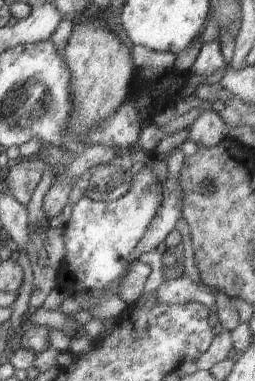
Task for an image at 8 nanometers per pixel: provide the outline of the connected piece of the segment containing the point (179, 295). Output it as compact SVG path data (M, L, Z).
M185 274L178 278L166 277L157 288L156 298L162 304L182 304L194 301L204 304L213 319L213 325L220 324L216 316L216 298L212 290L204 283L196 282Z

